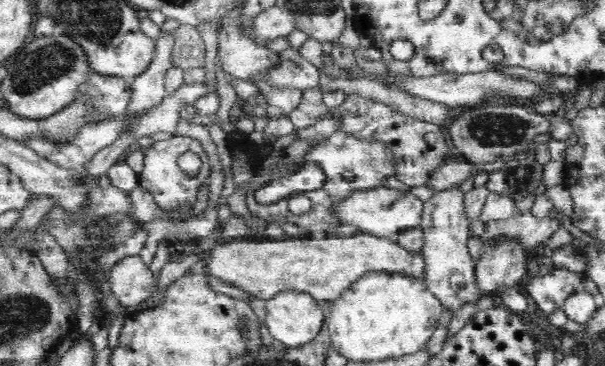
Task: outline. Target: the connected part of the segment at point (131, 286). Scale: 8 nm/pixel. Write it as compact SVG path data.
M139 255L127 256L110 269L112 293L123 308L140 309L143 300L149 300L157 292L159 280Z

